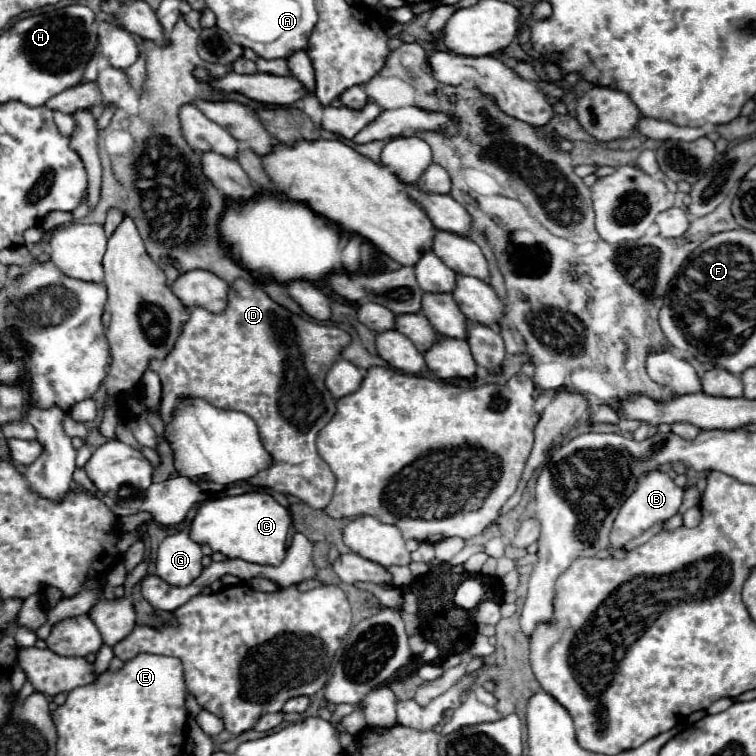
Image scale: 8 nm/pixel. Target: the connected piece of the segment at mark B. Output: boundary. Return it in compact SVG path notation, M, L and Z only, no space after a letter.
M661 470L647 472L645 476L641 476L637 480L637 488L633 490L633 494L621 504L621 510L619 510L613 530L611 530L611 548L619 550L629 540L633 540L639 534L643 534L645 530L649 530L655 522L669 520L673 514L677 514L681 502L683 502L683 488L675 486L673 480L665 472L661 472Z

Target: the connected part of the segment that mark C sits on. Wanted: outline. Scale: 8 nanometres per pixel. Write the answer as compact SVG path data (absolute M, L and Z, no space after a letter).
M251 492L251 494L239 494L239 496L221 496L199 504L197 514L191 520L189 538L195 540L197 544L207 544L213 552L221 552L227 558L241 558L253 564L277 566L285 558L285 538L287 538L289 524L291 524L291 514L271 494Z

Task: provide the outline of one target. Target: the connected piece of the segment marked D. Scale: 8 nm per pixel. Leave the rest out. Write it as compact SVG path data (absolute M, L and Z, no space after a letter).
M243 278L231 284L229 304L225 312L211 314L199 306L191 306L187 310L189 318L183 324L183 334L179 334L173 350L165 358L153 358L149 362L149 370L157 372L163 384L161 418L165 422L169 420L175 398L179 396L199 396L217 408L249 414L259 426L265 450L273 456L273 466L259 472L253 480L249 480L249 484L297 496L311 508L323 510L329 504L335 488L335 476L315 448L317 432L333 418L335 408L335 400L325 388L323 378L325 372L333 366L333 362L339 358L341 350L349 344L349 334L339 326L305 320L303 316L285 310L283 306L273 302L261 288L253 286Z

